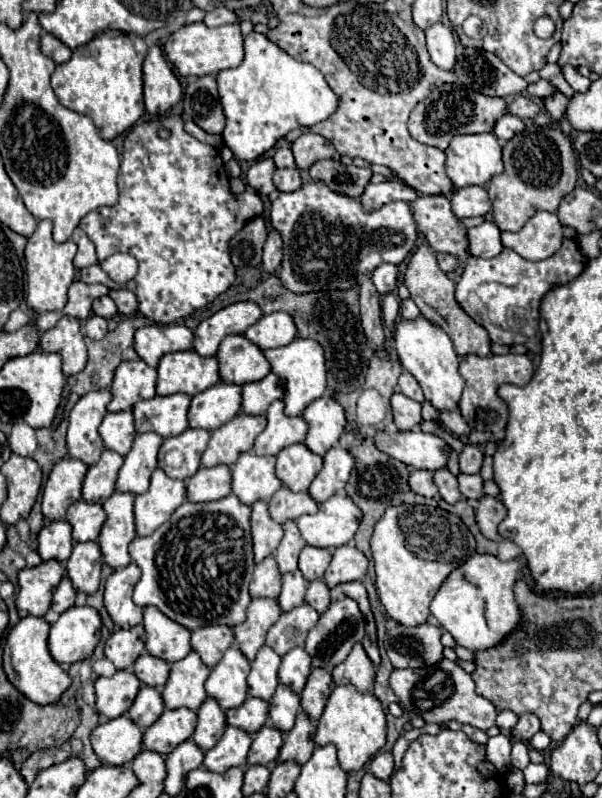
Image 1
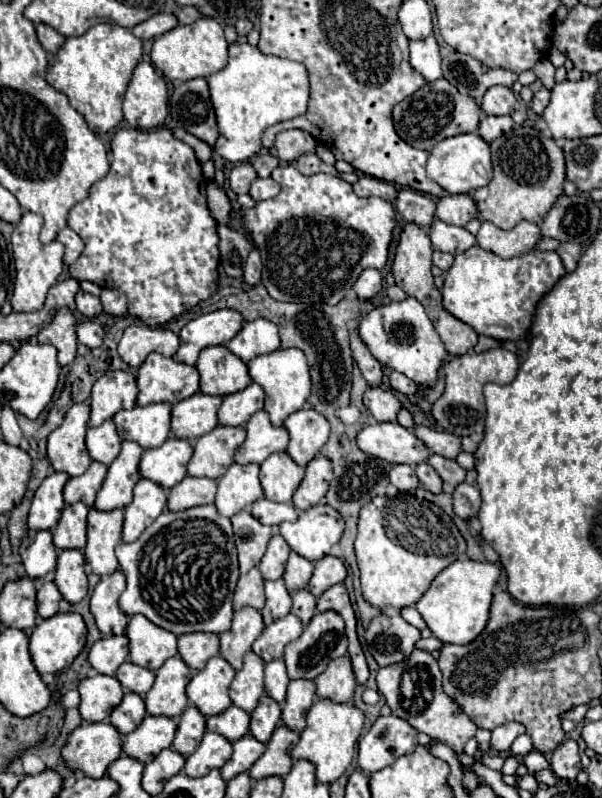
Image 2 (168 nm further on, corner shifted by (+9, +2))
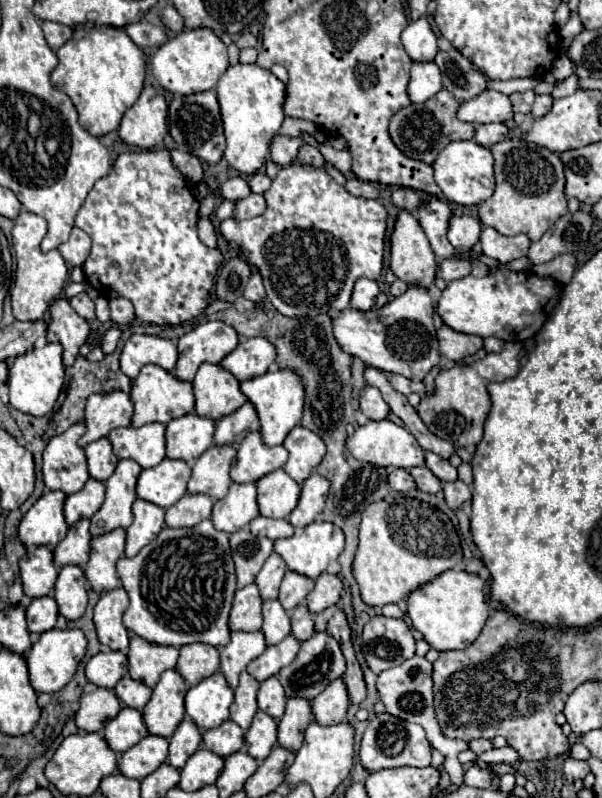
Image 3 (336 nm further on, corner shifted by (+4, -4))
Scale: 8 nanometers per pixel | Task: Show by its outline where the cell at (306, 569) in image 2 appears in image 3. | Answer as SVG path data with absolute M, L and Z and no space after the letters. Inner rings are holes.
M288 570L284 574L284 582L280 586L280 596L278 596L280 604L284 606L284 610L290 612L296 606L300 606L306 600L306 596L312 590L312 586L314 586L314 582L310 578L300 576L300 574Z

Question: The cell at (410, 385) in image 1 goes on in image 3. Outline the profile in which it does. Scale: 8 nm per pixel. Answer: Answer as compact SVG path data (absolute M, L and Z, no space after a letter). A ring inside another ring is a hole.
M392 374L392 376L390 376L390 384L392 384L394 390L398 390L398 392L402 392L402 394L406 394L406 396L412 392L412 390L410 390L410 380L404 378L404 376L400 376L400 374Z

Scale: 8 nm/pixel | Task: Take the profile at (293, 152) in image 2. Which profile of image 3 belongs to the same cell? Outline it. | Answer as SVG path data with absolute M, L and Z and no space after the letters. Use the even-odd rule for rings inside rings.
M278 134L270 144L270 160L278 166L292 164L296 160L296 154L298 154L302 144L304 144L302 138L292 138L292 136Z

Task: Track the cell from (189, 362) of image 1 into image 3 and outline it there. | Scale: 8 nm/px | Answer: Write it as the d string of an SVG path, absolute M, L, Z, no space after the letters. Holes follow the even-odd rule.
M148 364L140 370L138 378L132 382L130 398L134 404L132 426L136 426L136 428L144 426L144 424L152 424L152 422L166 424L166 422L170 422L170 418L180 418L184 414L190 414L190 412L194 412L194 402L196 402L190 382L182 382L172 372L166 372L154 364Z

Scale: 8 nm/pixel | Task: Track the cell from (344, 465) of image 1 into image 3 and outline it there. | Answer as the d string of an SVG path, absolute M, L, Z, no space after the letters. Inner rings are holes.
M312 474L304 484L302 484L302 492L300 492L300 500L298 506L290 512L288 522L294 528L304 528L308 524L312 524L314 520L318 520L320 512L324 510L324 502L328 496L328 488L330 482L320 476L320 474Z

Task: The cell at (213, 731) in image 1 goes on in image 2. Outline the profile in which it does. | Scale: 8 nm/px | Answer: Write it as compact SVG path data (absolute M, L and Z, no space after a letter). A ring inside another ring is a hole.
M191 704L181 714L181 718L179 718L179 730L175 734L173 748L179 754L189 756L191 752L195 752L195 748L199 746L199 740L203 738L205 732L207 732L207 720L205 720L205 716L199 712L199 708L195 708Z

